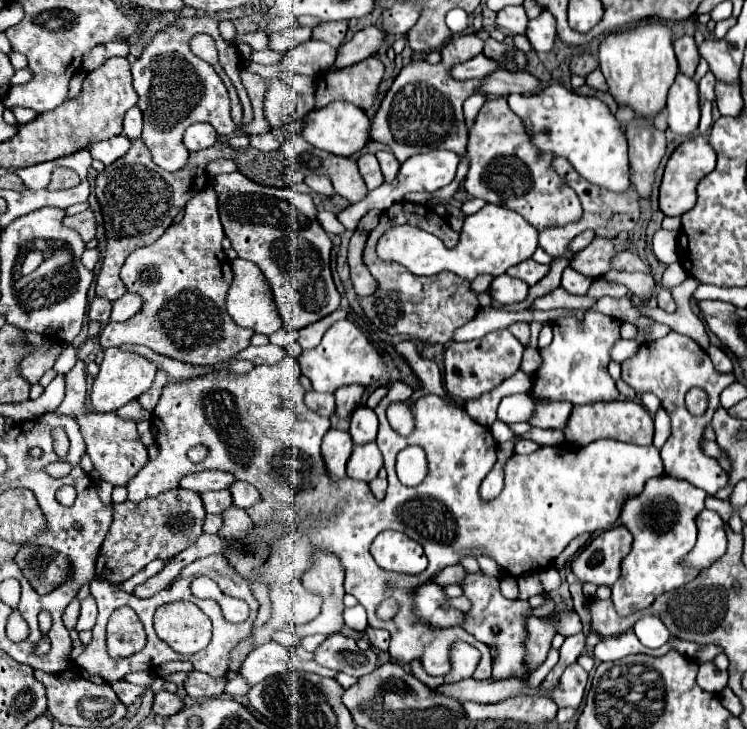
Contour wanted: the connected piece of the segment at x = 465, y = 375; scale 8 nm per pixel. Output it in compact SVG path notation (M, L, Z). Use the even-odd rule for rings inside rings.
M507 329L491 331L475 341L451 343L443 353L443 365L445 365L443 379L447 393L457 401L469 401L481 397L487 391L493 391L499 383L503 383L519 369L523 351L525 347Z

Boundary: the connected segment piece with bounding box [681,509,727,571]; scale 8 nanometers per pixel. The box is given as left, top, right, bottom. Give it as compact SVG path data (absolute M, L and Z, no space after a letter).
M703 509L695 521L697 521L699 537L695 547L689 551L689 555L681 559L681 563L697 571L703 571L725 553L727 539L725 539L723 519L715 511Z

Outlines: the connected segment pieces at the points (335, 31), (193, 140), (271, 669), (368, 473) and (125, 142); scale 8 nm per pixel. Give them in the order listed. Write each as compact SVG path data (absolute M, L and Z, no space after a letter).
M329 21L329 23L321 23L313 29L311 33L311 39L317 39L317 41L325 41L329 43L331 47L339 47L345 39L345 33L347 33L347 23L345 21Z
M195 123L195 125L187 127L187 131L183 135L183 143L191 153L209 149L215 141L217 141L217 133L213 131L213 127L209 123Z
M269 641L269 643L265 643L249 653L249 657L245 659L239 673L247 679L247 683L251 687L251 685L267 679L269 675L287 671L289 663L291 663L289 649L279 645L279 643Z
M375 441L365 445L355 445L349 461L347 461L347 475L353 479L371 481L377 477L379 469L383 467L383 457Z
M119 135L119 137L113 137L113 139L101 141L101 143L93 143L89 147L89 153L91 153L93 159L97 159L105 165L111 165L119 157L123 157L129 151L129 147L131 147L131 141L125 135Z

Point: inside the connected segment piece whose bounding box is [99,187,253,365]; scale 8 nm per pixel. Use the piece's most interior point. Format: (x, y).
(183, 277)

